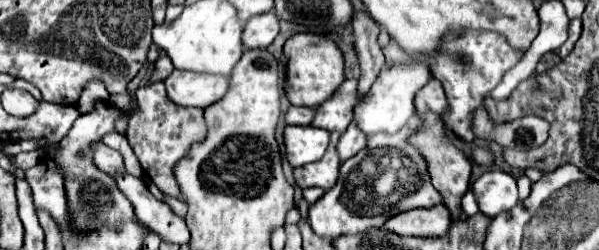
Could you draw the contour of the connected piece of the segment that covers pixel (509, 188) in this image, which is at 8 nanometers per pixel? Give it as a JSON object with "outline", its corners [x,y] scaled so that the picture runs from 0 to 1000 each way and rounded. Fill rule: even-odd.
{"outline":[[[811,676],[791,724],[788,764],[801,788],[801,844],[818,868],[855,836],[868,804],[861,716],[835,676]]]}

